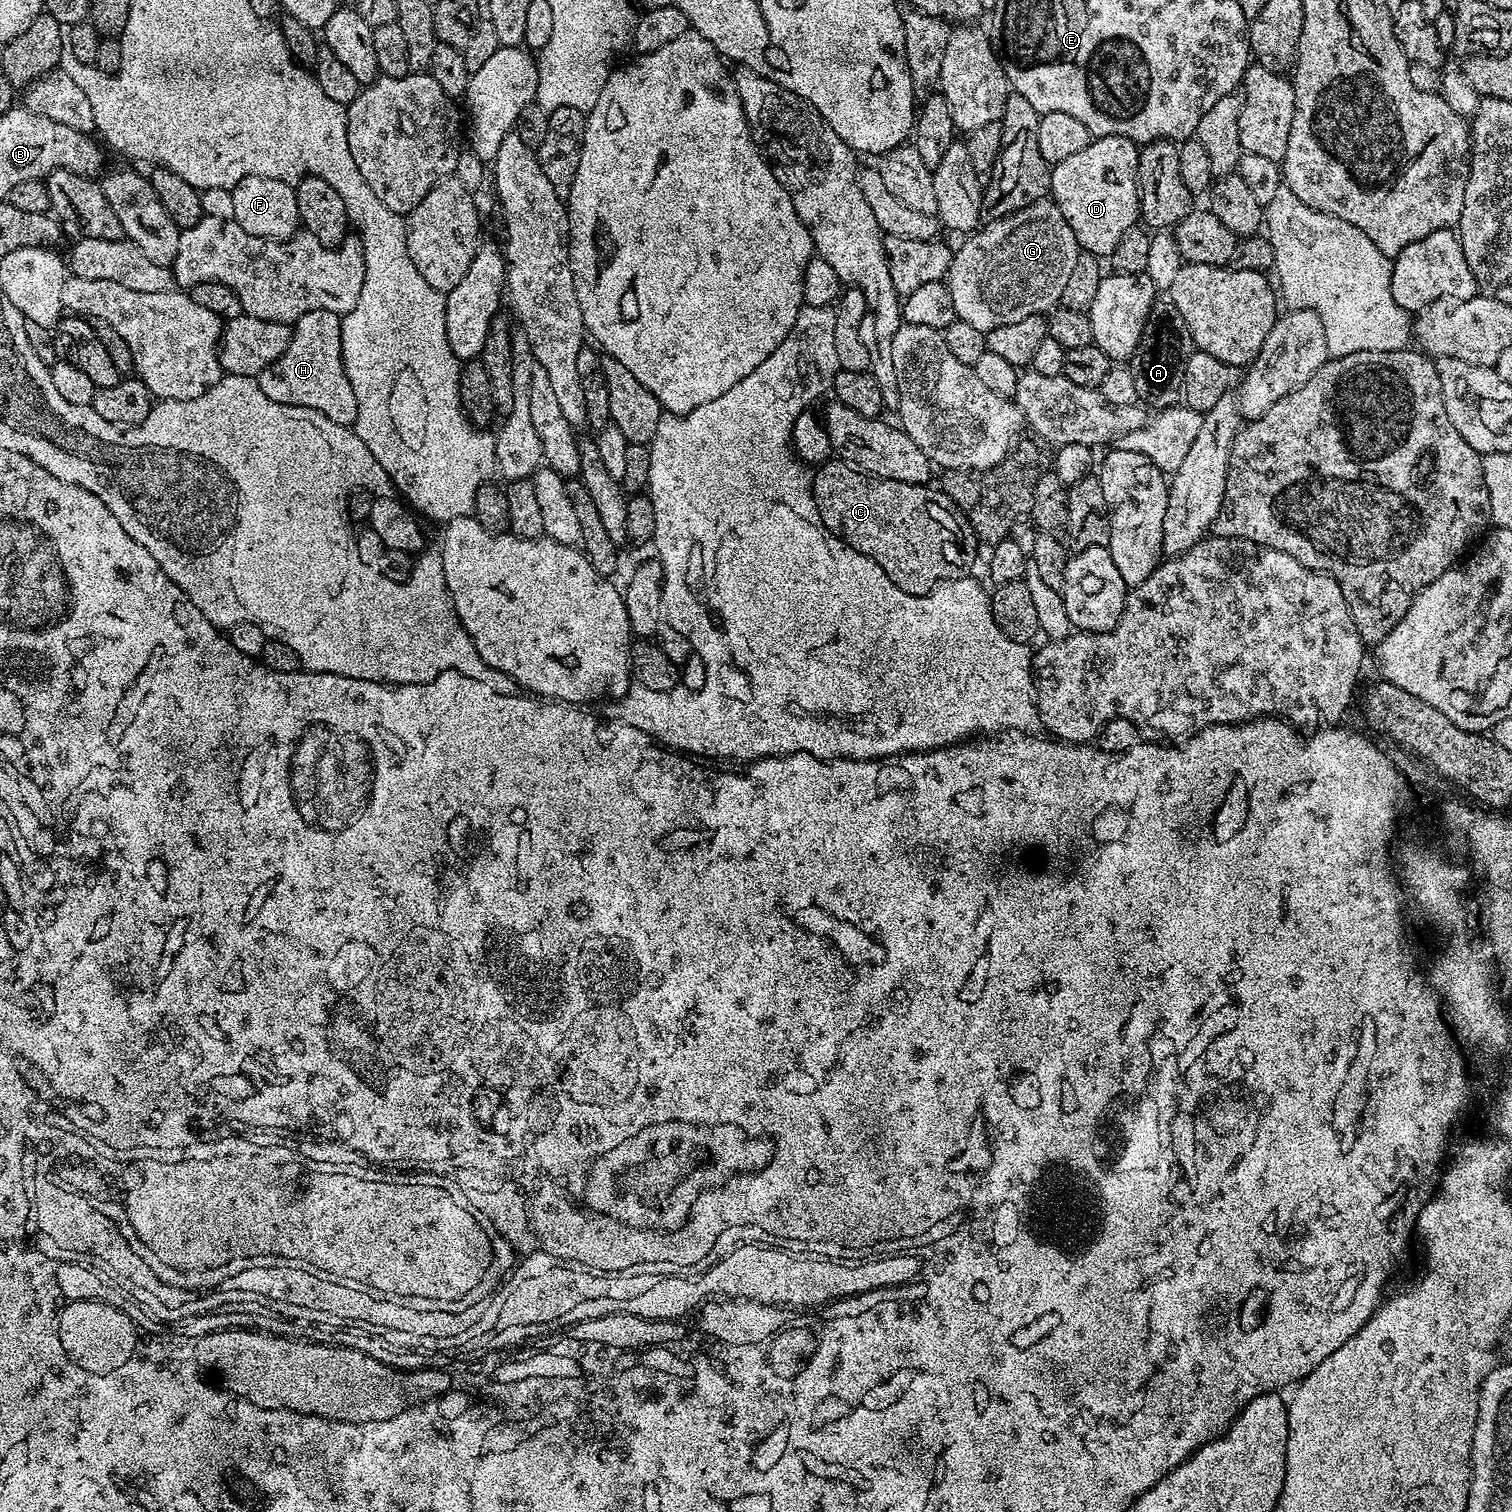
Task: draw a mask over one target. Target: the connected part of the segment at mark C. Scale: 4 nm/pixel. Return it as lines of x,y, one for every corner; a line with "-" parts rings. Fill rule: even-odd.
832,458
815,469
812,477
812,501
816,504
816,512
820,516
820,523
823,524
832,535
840,537
840,539
845,540
854,550
858,550
862,554
866,554
874,562
878,562
878,566
882,566
886,578
890,578
890,582
894,582
894,586
898,586
906,594
923,596
925,592
931,592
937,584
942,583
944,580
960,580
973,571
971,569
972,559
976,556
976,544
978,545
976,531
973,530
970,521
962,514
960,507
957,506
946,493
941,492
939,487
929,486
928,484
894,482
886,478
870,476
867,472
860,471
859,468
845,464
844,461
839,458

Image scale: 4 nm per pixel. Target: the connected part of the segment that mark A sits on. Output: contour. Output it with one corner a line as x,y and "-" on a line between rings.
1157,299
1142,330
1138,350
1130,361
1140,400
1149,409
1163,410
1181,403
1184,391
1184,364
1192,351
1192,335
1186,326
1186,318
1178,314
1178,306
1174,306
1167,299

